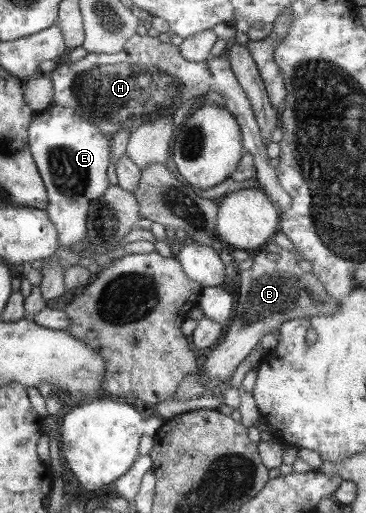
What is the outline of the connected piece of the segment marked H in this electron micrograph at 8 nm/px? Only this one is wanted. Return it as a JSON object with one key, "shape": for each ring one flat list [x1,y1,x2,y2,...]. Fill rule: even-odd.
{"shape":[[137,34,134,35,132,40,128,41,122,51,115,54,89,53,80,61,58,65,50,73,50,77,55,85,56,103,62,107,77,110,80,115,83,115,90,123,96,124,110,137,115,136,119,131,134,133,143,125,154,123,162,117,172,115,182,103,186,103,190,99,196,99,196,97,204,95,206,91,218,93,225,99,224,105,229,107,236,123,239,124,240,135,242,136,242,153,250,153,253,157,254,175,255,181,257,181,255,186,264,191,269,199,276,203,281,214,290,209,291,197,278,183,277,171,269,164,269,158,266,156,266,146,263,144,250,102,232,73,229,52,225,56,210,57,206,61,194,63,180,55,178,46,171,43,162,43,160,39,150,37,150,35]]}

